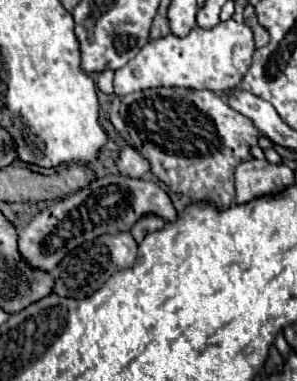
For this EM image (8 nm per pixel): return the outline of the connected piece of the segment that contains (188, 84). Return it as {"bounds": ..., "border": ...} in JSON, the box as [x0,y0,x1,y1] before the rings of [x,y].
{"bounds":[115,18,255,96],"border":[[[233,18],[221,20],[211,30],[195,26],[185,38],[167,34],[149,40],[143,50],[115,72],[115,94],[127,96],[137,90],[161,88],[161,86],[183,86],[183,88],[207,88],[211,92],[225,92],[241,84],[243,74],[251,64],[255,52],[253,34],[245,24],[237,24]]]}

